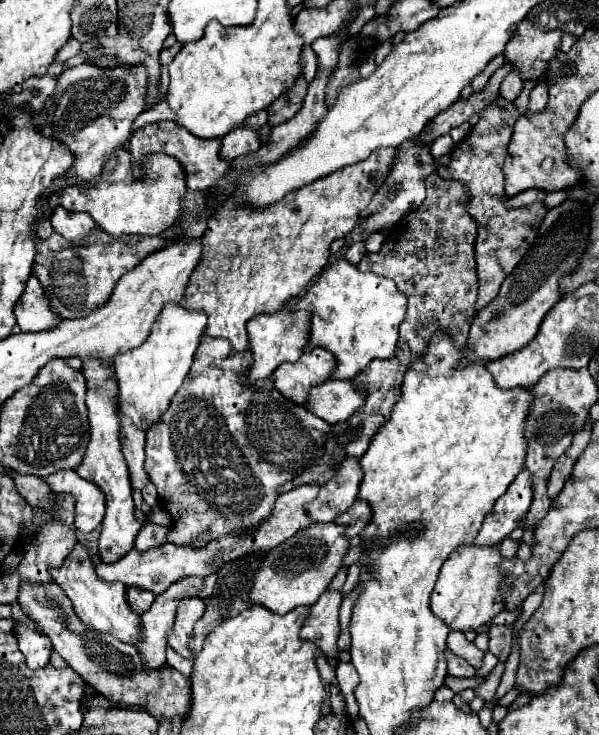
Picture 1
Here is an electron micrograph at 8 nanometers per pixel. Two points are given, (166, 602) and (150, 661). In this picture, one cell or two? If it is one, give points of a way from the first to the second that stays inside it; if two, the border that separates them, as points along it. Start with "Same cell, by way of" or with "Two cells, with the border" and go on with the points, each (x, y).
Same cell, by way of (160, 632)

